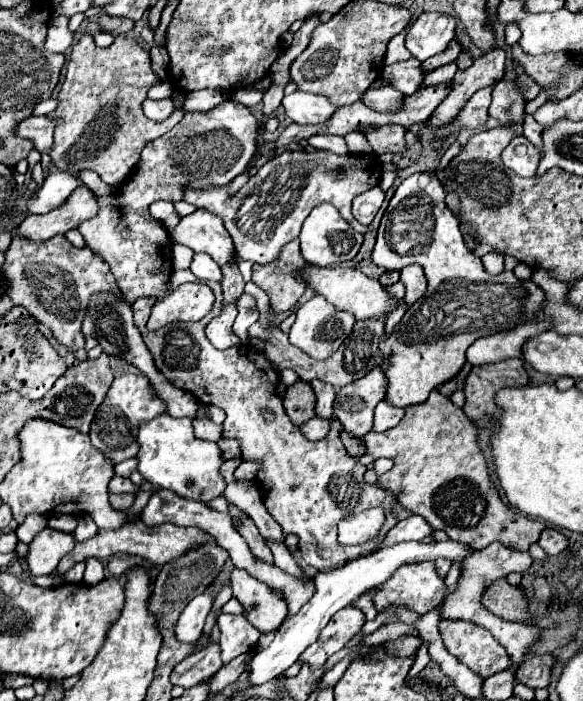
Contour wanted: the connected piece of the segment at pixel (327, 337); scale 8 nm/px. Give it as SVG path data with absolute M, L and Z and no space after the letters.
M315 295L305 305L299 307L297 321L293 323L293 327L289 331L289 341L295 347L299 347L301 351L305 351L309 357L323 361L341 347L345 337L351 333L353 325L355 325L355 317L351 317L349 311L335 311L335 307L331 307L331 303L327 303L327 299L323 299L321 295Z

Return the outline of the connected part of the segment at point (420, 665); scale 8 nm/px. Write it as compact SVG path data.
M426 642L422 643L421 648L419 649L414 664L412 665L405 682L408 683L409 679L413 677L414 674L419 673L421 670L425 668L427 663L429 663L430 657L428 654L428 644Z

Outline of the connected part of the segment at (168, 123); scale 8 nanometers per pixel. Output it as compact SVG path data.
M85 31L73 45L65 81L57 95L57 109L49 113L55 119L55 147L49 153L51 163L59 171L97 171L109 185L119 185L129 177L131 169L139 161L141 149L171 131L183 118L183 111L175 110L162 123L147 119L141 103L147 97L147 89L159 79L151 71L149 51L133 37L117 35L113 45L101 49L95 45L93 35Z

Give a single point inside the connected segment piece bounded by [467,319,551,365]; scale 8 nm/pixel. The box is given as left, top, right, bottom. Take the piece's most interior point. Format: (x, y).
(491, 349)

